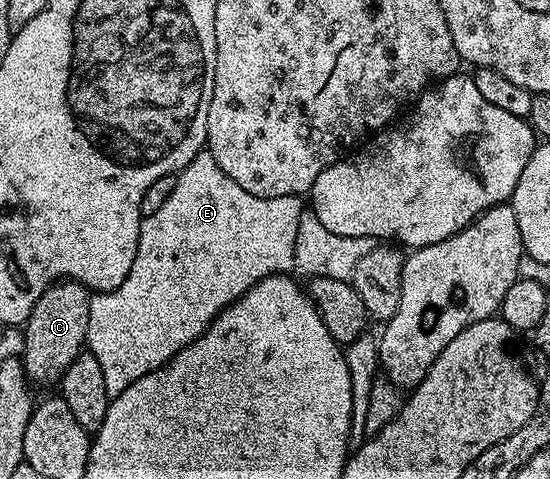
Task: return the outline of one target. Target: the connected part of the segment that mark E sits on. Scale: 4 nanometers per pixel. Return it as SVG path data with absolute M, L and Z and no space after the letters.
M205 149L196 154L190 165L183 167L176 175L176 184L170 197L158 208L158 213L145 215L140 220L140 236L138 237L138 253L134 257L134 265L130 265L130 273L122 285L113 291L102 291L92 295L90 301L90 325L86 325L87 350L98 357L98 365L102 365L102 374L106 376L106 393L109 397L115 397L126 393L138 377L146 377L146 373L154 373L154 369L165 367L177 353L186 345L190 345L199 337L218 316L234 301L238 301L258 281L262 281L271 275L283 275L291 272L296 266L294 261L294 241L298 241L298 221L304 216L306 203L299 195L287 195L286 197L254 197L254 193L246 193L242 185L230 181L222 169L218 169L218 161Z

